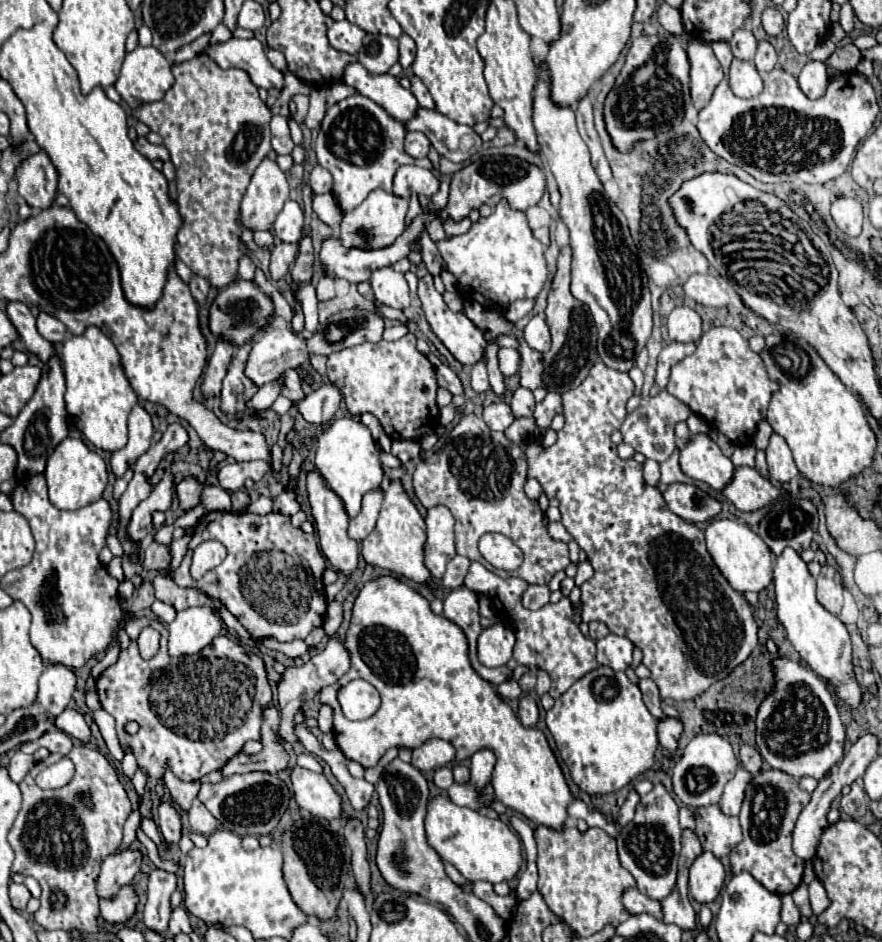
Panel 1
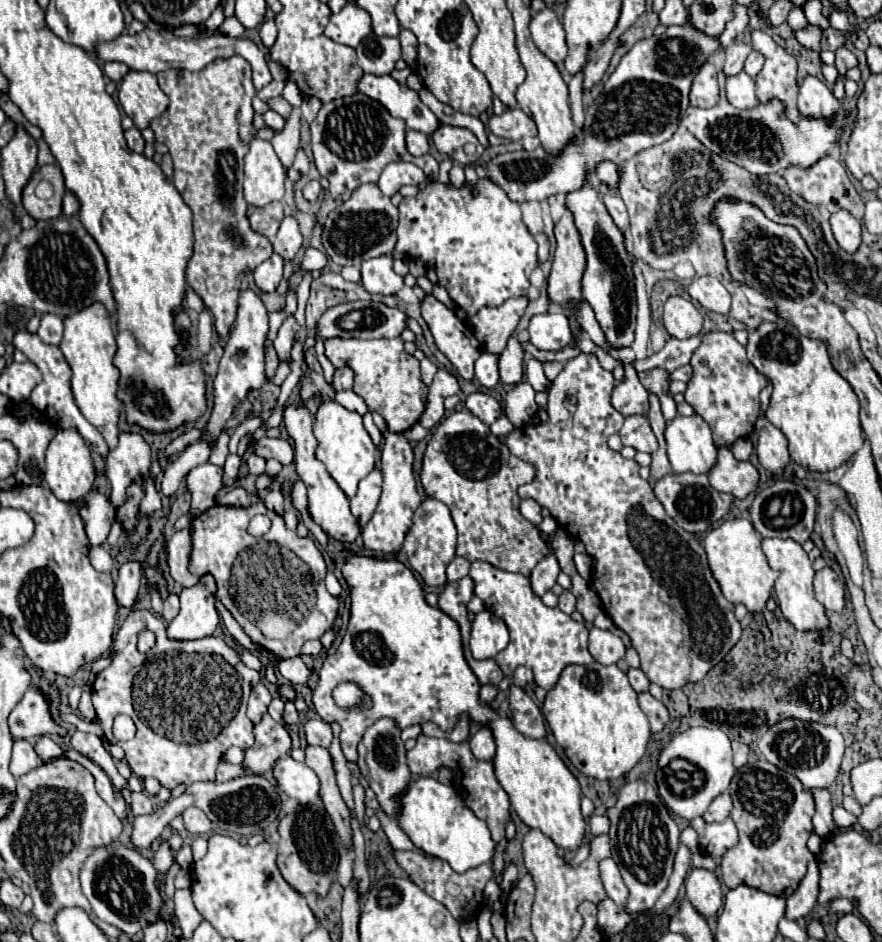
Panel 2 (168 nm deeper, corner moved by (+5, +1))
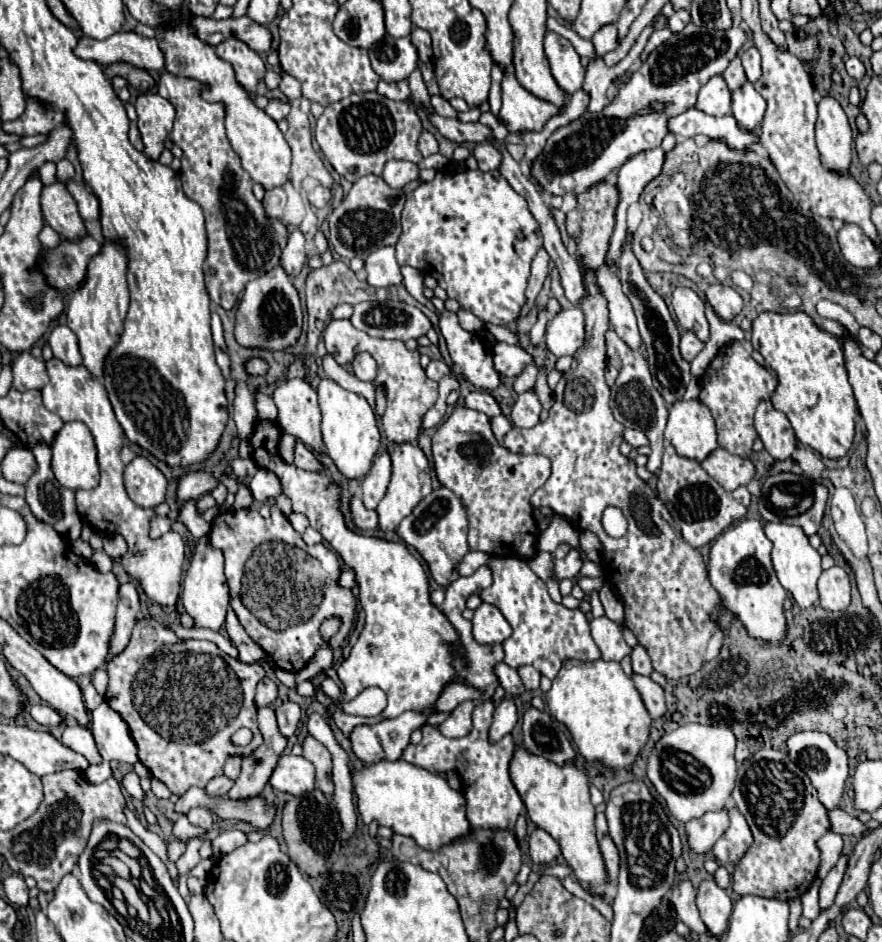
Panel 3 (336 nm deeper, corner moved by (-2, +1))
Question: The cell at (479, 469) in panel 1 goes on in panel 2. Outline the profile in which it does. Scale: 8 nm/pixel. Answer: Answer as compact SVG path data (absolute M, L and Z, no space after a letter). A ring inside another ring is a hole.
M453 411L447 419L443 419L427 445L421 467L421 485L425 495L443 501L457 525L457 555L469 561L485 561L501 571L521 573L525 577L531 577L533 567L549 553L547 543L539 537L537 527L519 513L521 499L517 489L519 485L531 481L531 477L533 465L515 457L507 445L491 433L491 429L469 411Z

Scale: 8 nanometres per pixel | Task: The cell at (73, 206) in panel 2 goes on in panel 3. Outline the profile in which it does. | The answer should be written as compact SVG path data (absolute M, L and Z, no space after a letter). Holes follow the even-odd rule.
M70 179L70 181L66 181L66 189L76 199L78 211L84 221L98 221L100 219L100 201L88 187Z

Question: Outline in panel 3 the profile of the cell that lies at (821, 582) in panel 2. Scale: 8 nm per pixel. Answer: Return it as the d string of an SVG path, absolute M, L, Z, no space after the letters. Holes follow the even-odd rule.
M834 565L826 571L822 571L818 579L818 593L820 593L820 605L828 611L846 611L850 605L850 579L848 573Z

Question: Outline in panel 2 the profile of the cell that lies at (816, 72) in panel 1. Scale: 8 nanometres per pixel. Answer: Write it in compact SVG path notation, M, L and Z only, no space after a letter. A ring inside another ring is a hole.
M807 75L799 83L797 107L807 117L831 117L833 113L841 111L841 105L833 97L829 87L821 79L811 75Z

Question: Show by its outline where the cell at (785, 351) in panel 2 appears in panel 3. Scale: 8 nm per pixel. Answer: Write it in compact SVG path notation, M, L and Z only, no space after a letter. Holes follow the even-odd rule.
M762 311L752 321L752 347L764 357L766 367L770 367L778 375L778 387L772 395L772 405L780 409L782 413L786 413L800 443L812 447L822 457L834 459L834 457L846 455L854 439L856 399L852 393L852 385L848 383L848 371L844 365L844 353L842 353L840 339L820 329L812 321L812 317L806 315L804 311L794 311L794 313Z

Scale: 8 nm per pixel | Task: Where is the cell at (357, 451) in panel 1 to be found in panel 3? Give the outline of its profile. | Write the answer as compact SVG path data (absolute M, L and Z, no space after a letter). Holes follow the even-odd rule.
M324 377L320 381L318 399L322 409L322 437L326 453L348 479L362 479L364 473L368 473L368 469L372 467L372 461L380 449L378 419L374 409L362 395L346 391L330 377Z

